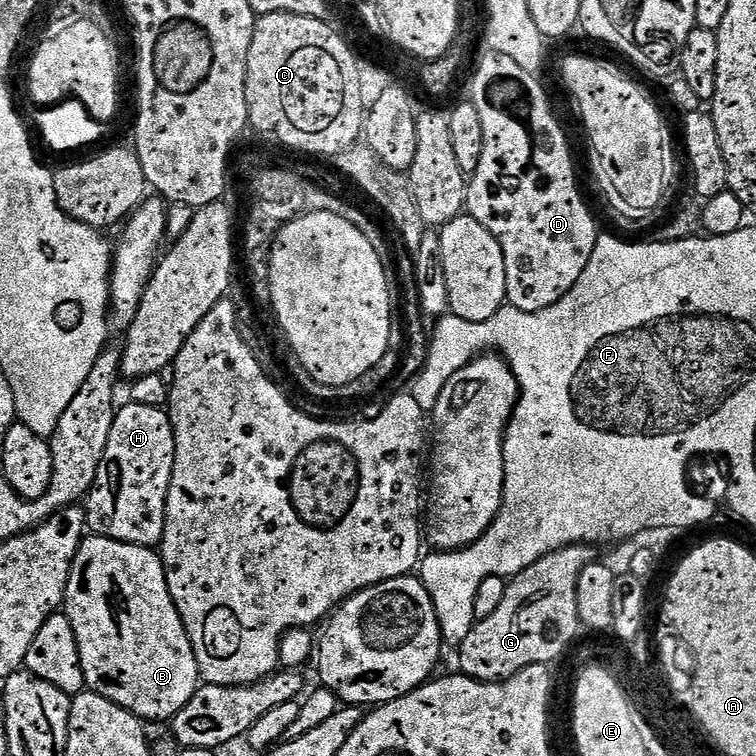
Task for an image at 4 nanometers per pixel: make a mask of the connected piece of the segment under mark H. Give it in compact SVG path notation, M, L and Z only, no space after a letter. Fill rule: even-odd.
M125 403L117 411L110 438L102 462L98 466L96 481L86 497L88 527L95 535L109 536L124 544L138 544L141 548L155 549L164 537L164 519L166 518L166 498L170 490L170 478L174 474L174 430L172 417L164 408Z

